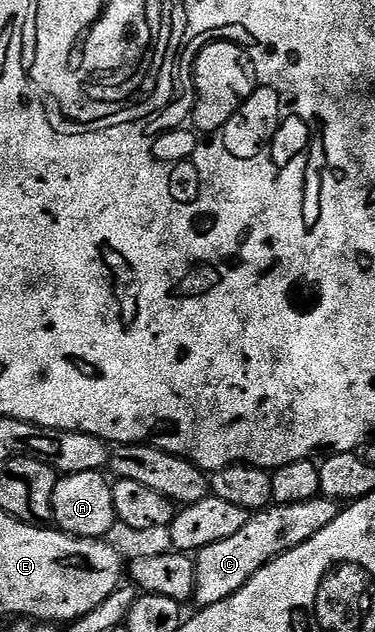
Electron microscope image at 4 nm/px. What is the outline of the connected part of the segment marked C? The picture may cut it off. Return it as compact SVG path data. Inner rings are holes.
M318 497L311 501L303 501L299 505L283 505L278 503L264 507L262 511L254 511L249 516L247 525L235 533L235 537L227 537L227 541L215 541L215 545L207 545L196 552L195 589L192 602L198 608L210 607L227 597L234 595L259 569L263 569L273 559L286 555L291 549L311 541L315 533L327 529L331 521L343 510L336 499Z

